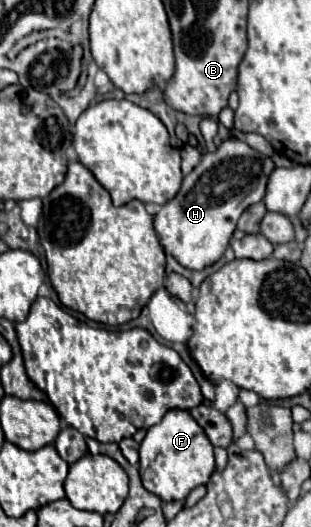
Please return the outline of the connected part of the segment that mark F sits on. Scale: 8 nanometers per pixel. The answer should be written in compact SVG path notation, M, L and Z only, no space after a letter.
M168 411L158 425L148 429L140 443L142 485L166 503L184 501L192 489L208 483L214 469L212 443L188 411Z

